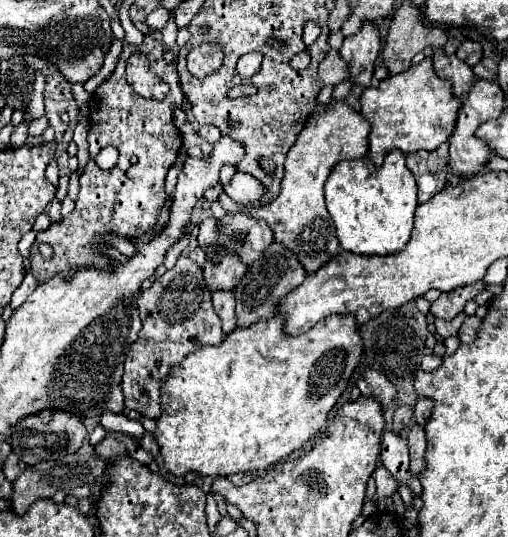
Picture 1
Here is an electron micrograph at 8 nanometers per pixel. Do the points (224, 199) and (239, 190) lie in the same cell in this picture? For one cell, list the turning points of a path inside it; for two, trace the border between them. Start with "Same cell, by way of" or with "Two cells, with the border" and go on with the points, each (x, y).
Two cells, with the border (224, 190), (236, 204), (246, 206), (250, 206), (250, 204), (256, 204), (256, 206), (263, 205)

